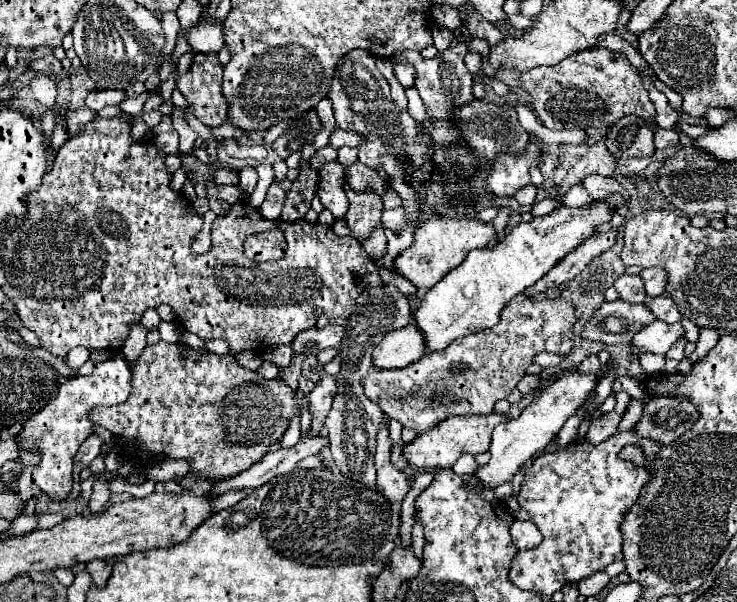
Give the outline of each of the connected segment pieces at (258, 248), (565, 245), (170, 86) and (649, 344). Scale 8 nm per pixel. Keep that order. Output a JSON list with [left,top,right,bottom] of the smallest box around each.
[[245,228,287,262],[415,202,615,354],[158,70,176,101],[631,320,685,354]]

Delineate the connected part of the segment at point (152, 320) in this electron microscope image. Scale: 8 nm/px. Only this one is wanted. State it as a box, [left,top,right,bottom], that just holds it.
[141,308,161,332]

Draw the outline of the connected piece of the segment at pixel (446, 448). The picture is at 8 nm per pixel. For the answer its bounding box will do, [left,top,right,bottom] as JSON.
[403,414,509,470]

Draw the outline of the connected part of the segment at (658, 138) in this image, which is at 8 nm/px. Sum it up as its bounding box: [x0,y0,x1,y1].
[655,128,679,150]

